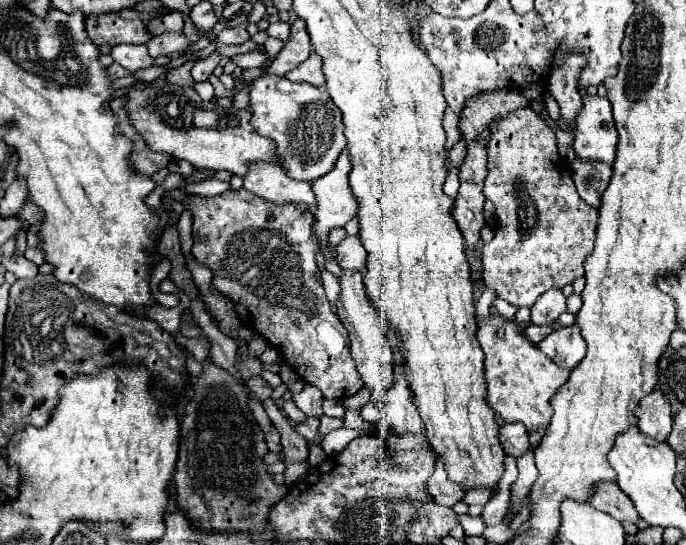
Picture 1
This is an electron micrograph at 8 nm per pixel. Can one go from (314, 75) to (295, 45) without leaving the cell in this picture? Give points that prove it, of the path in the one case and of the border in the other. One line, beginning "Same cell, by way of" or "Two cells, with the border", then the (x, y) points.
Two cells, with the border (285, 76), (291, 69), (306, 61), (312, 52)

